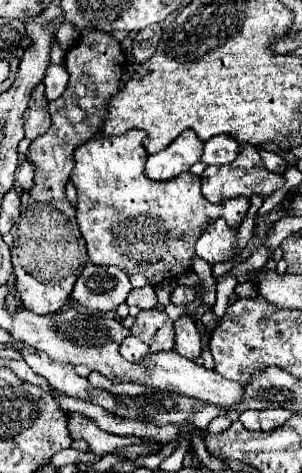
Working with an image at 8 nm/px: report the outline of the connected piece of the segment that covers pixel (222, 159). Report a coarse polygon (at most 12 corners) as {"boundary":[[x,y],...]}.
{"boundary":[[231,136],[205,142],[201,162],[229,164],[239,152]]}

